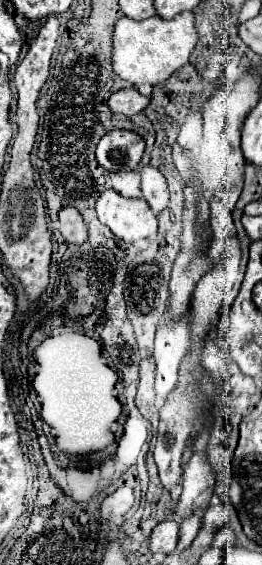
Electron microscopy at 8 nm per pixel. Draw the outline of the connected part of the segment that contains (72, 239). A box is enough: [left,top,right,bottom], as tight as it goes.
[59,205,87,245]

